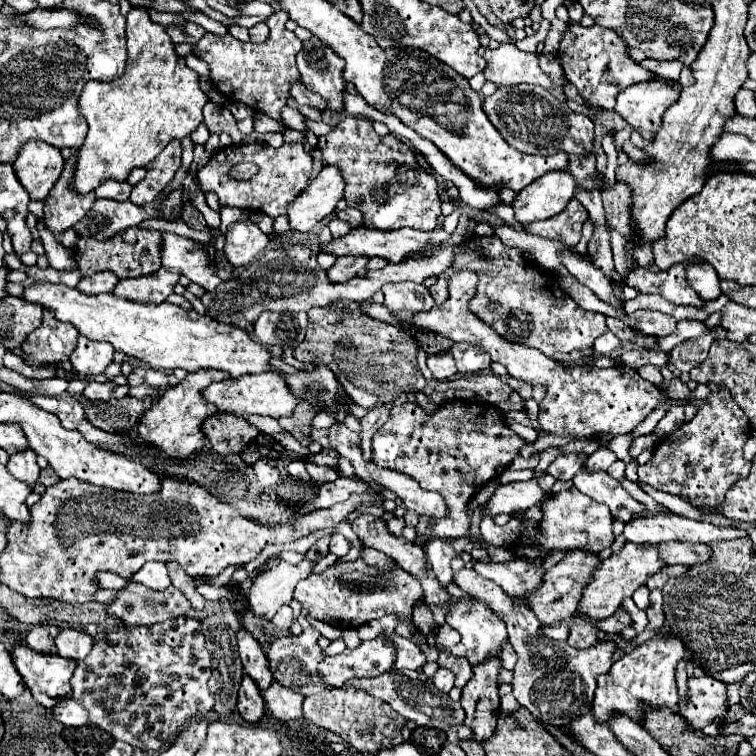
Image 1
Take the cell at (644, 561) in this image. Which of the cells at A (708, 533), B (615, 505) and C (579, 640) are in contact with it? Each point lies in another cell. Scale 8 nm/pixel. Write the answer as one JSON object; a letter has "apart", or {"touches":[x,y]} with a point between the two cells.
{"A":{"touches":[635,543]},"B":"apart","C":{"touches":[586,618]}}

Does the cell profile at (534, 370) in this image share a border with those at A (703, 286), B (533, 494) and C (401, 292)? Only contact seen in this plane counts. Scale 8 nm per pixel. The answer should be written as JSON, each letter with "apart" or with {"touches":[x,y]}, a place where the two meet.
{"A":"apart","B":"apart","C":{"touches":[426,310]}}

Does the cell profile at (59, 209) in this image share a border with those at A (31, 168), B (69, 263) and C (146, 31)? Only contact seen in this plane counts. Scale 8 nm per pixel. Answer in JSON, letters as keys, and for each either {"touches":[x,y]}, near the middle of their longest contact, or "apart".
{"A":{"touches":[56,182]},"B":{"touches":[46,228]},"C":{"touches":[70,181]}}

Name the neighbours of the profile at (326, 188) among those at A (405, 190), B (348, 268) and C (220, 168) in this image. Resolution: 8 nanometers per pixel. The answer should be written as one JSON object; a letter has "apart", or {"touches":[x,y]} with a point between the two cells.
{"A":{"touches":[341,176]},"B":"apart","C":{"touches":[296,196]}}

